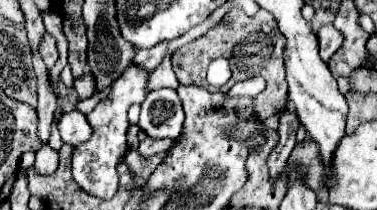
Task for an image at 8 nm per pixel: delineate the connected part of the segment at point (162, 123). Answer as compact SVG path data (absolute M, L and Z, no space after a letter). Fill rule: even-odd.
M173 88L149 92L141 104L137 126L149 138L179 138L183 130L183 108Z

